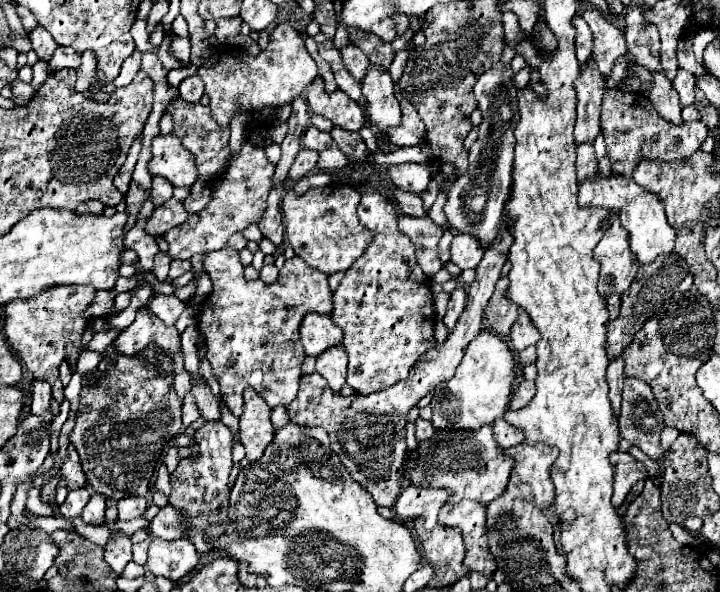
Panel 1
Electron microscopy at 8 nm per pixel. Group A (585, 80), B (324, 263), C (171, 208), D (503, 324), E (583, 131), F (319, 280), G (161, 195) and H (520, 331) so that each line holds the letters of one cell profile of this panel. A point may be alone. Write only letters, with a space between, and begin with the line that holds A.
A E
B
C
D
F
G
H

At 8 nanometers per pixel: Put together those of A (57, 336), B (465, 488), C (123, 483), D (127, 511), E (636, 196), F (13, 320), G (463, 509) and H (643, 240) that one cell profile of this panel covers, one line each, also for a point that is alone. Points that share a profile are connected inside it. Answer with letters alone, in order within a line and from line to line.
A F
B
C
D
E H
G

